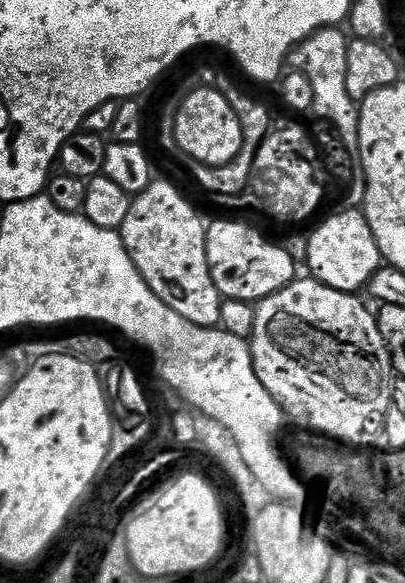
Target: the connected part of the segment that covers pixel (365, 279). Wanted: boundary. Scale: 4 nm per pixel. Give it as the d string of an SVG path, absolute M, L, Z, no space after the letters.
M342 211L333 213L324 224L317 225L315 233L308 238L307 268L311 271L308 273L325 286L355 294L360 291L358 288L366 289L370 285L385 261L362 211Z

